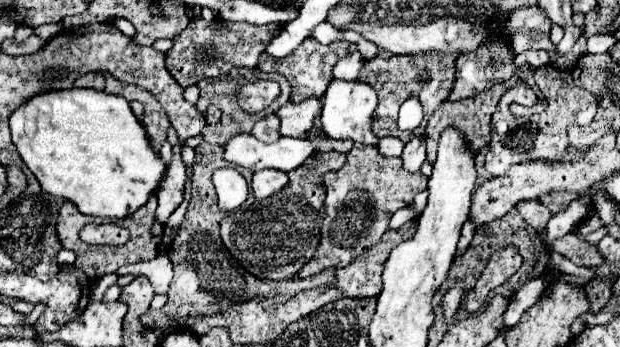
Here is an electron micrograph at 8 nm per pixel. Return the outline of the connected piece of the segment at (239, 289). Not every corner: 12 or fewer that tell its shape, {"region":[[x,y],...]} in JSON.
{"region":[[195,148],[193,192],[171,244],[175,276],[147,326],[203,318],[255,296],[251,280],[219,238],[213,172],[235,168],[223,148]]}

